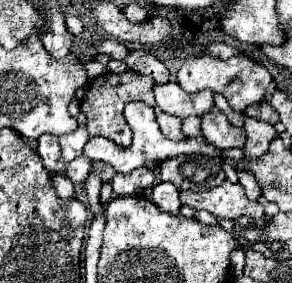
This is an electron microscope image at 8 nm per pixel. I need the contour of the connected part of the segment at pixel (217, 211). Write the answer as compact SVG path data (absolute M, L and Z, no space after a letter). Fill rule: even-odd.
M224 181L220 187L208 189L208 191L180 191L182 205L188 205L192 209L206 209L212 215L236 219L240 215L248 217L262 217L264 207L258 201L250 201L244 193L244 187L240 183Z

